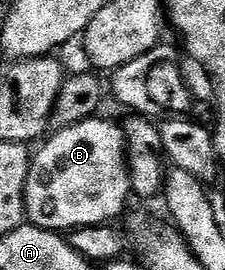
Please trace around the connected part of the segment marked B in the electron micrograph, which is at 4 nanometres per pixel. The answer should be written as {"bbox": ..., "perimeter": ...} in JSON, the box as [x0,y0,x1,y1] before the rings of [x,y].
{"bbox":[25,117,131,233],"perimeter":[[[95,117],[85,119],[68,129],[54,131],[51,139],[33,152],[26,178],[25,218],[33,226],[46,231],[69,233],[76,227],[100,227],[114,221],[127,210],[126,198],[131,198],[130,169],[126,158],[126,141],[121,126],[116,122]]]}

